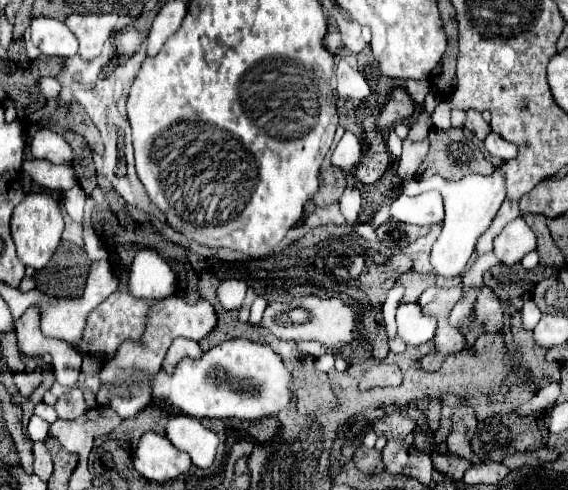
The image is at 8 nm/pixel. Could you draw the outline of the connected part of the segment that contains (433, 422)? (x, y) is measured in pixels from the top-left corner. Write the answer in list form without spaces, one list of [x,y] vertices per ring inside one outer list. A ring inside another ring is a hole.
[[[421,399],[415,405],[427,415],[429,431],[437,431],[437,427],[439,427],[439,415],[441,415],[441,401],[439,399]]]

